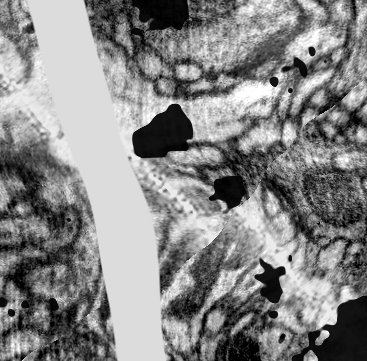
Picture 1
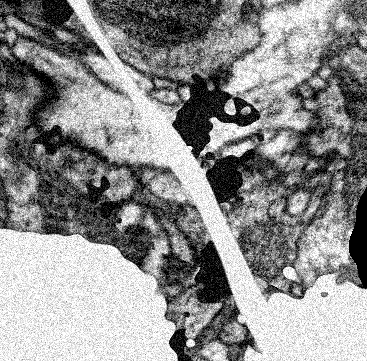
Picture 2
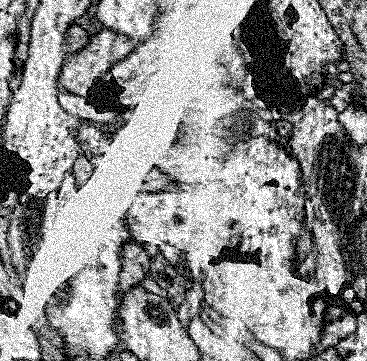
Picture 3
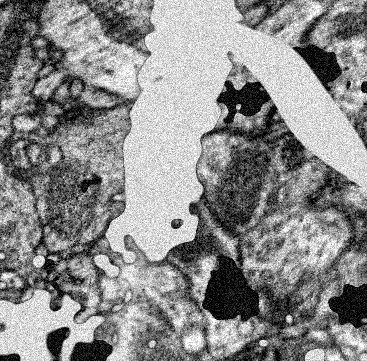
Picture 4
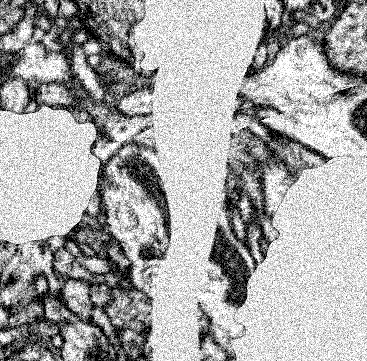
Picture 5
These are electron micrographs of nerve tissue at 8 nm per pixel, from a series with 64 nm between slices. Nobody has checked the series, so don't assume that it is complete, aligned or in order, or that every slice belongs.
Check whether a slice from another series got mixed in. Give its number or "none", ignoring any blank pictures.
3

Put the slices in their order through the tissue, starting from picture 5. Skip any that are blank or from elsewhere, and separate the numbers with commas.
5, 1, 4, 2

